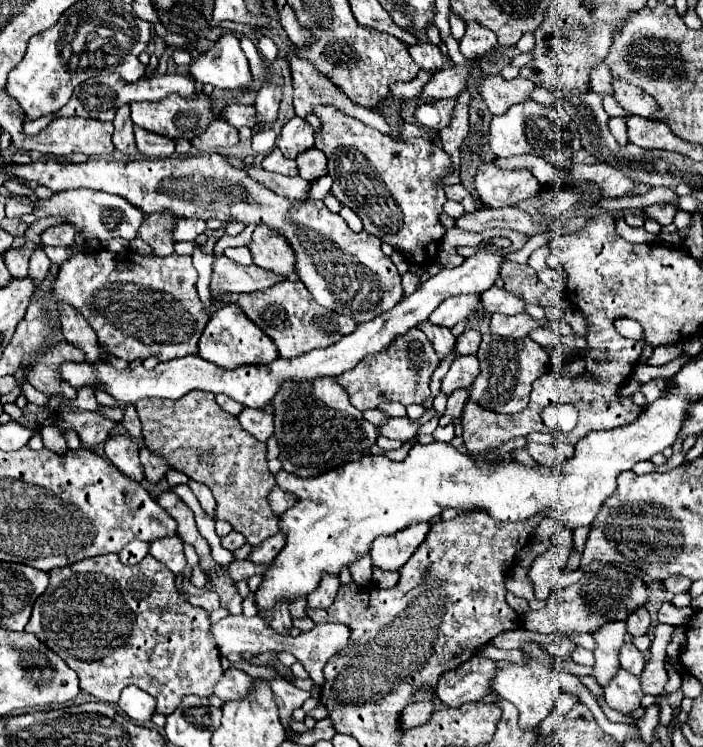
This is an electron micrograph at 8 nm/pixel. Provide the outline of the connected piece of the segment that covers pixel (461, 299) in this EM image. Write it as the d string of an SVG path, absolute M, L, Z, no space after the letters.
M456 295L456 297L444 299L432 311L432 315L428 319L430 319L430 323L436 323L436 325L454 327L458 321L466 321L472 315L476 315L478 311L482 311L480 295Z

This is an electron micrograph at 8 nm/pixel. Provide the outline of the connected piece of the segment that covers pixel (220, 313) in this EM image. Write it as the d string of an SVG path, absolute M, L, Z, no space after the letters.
M236 303L222 305L218 311L210 315L210 321L198 343L198 353L202 359L222 369L236 369L240 365L250 365L250 363L266 365L278 359L276 343L272 343L272 339L268 339L268 335L264 335L264 331L256 327L256 323L248 321L248 315L244 315L244 311Z

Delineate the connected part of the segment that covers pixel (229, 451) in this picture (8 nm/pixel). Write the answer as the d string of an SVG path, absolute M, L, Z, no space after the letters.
M190 391L176 401L146 397L136 401L136 411L148 449L168 459L172 469L210 487L218 503L216 517L230 521L232 527L246 537L248 545L256 547L278 533L276 515L266 499L276 487L274 473L268 469L268 447L244 431L238 419L214 401L212 393Z

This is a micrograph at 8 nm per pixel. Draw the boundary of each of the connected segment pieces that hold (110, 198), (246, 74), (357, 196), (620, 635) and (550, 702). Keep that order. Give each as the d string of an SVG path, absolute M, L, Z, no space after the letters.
M72 189L72 191L60 191L48 201L38 201L38 209L34 211L36 217L48 217L48 215L62 215L64 221L74 223L76 231L84 231L84 237L96 237L100 241L110 237L122 237L126 241L132 241L138 237L138 229L142 227L146 215L128 203L124 197L104 191L92 191L92 189Z
M224 35L202 57L194 59L192 77L224 91L246 91L252 83L248 59L234 35Z
M316 107L314 115L322 121L322 129L316 133L316 147L328 157L334 197L358 213L364 231L382 243L390 243L404 259L416 265L432 263L438 257L438 247L446 233L440 221L446 201L440 179L454 173L452 159L428 139L394 141L334 107Z
M606 623L594 635L596 663L592 667L592 677L598 681L600 687L606 687L620 671L618 653L620 647L624 645L624 635L626 635L626 623Z
M528 643L522 647L528 657L530 657L530 663L528 665L504 665L500 671L498 671L498 677L494 681L494 691L500 693L502 699L508 699L520 713L518 717L518 725L520 729L524 731L540 731L540 725L542 721L552 713L554 709L554 703L556 703L556 691L550 683L550 655L548 651L544 651L540 645L536 643Z

